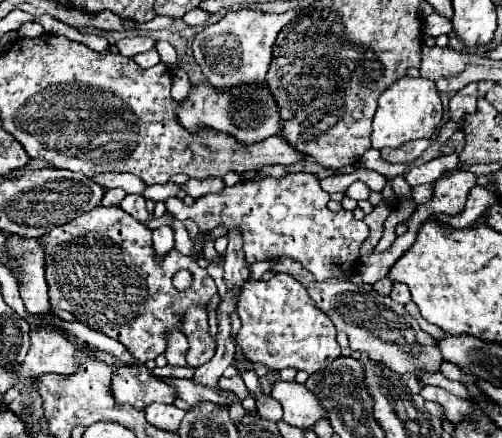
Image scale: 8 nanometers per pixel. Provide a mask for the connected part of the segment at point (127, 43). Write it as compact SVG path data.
M126 37L126 39L120 39L116 43L120 55L128 55L128 57L134 57L138 53L144 53L144 51L150 51L154 47L154 39L152 37Z

